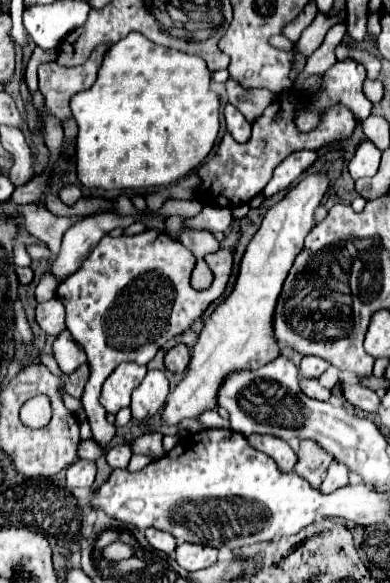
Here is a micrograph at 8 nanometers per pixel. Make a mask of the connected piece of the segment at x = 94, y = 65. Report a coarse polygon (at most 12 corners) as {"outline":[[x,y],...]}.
{"outline":[[108,45],[84,65],[38,67],[44,109],[60,125],[72,119],[72,95],[94,85]]}

